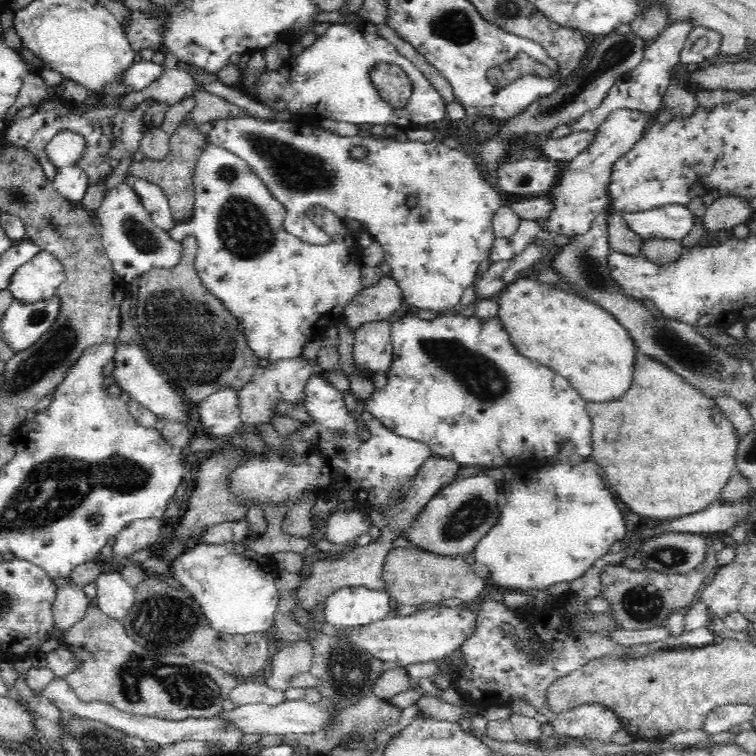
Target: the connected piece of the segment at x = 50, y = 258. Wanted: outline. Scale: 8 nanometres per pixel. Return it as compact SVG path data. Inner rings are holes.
M41 250L15 270L9 289L15 300L36 303L54 297L65 278L64 265L50 252Z

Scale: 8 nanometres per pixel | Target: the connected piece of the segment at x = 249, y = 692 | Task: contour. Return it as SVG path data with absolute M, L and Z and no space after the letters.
M240 682L234 688L229 698L236 706L245 706L245 704L264 703L269 706L277 706L286 701L285 692L269 688L266 684L260 682Z

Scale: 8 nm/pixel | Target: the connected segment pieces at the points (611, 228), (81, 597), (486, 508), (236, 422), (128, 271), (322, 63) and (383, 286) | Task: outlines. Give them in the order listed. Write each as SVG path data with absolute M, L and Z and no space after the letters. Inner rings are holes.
M611 209L607 216L610 250L630 253L630 255L644 255L641 251L643 239L629 227L622 213Z
M68 584L58 587L53 604L55 628L67 633L76 622L80 622L89 609L88 599L80 585Z
M487 471L462 480L451 480L424 505L414 522L402 529L399 536L404 536L414 546L434 554L452 558L474 555L476 544L492 530L500 516L497 481L498 474Z
M220 387L198 407L199 426L208 436L229 436L241 427L238 391Z
M124 182L114 187L106 194L102 205L96 210L96 216L100 219L102 245L107 257L112 261L114 272L120 275L125 283L132 282L136 276L142 276L145 272L157 268L174 268L182 258L182 244L176 241L170 232L159 228L145 210L142 200L134 192L134 188L126 187Z
M358 19L351 23L334 23L330 25L325 33L316 38L315 42L308 48L303 48L300 54L293 54L284 62L277 71L268 71L264 68L258 80L249 83L245 78L245 66L240 69L241 78L235 85L238 91L248 92L248 96L257 103L262 103L276 111L288 110L295 117L306 116L308 118L322 118L337 120L338 122L350 122L350 124L371 124L375 128L382 128L388 124L395 124L401 128L412 128L414 125L430 124L442 120L446 113L446 105L442 96L434 89L428 78L406 57L386 40L380 37L376 31L378 28L372 21ZM387 62L395 64L404 70L412 83L411 97L404 108L392 108L390 103L384 100L380 93L375 90L370 81L370 70L380 64Z
M384 275L375 285L358 292L343 317L354 332L361 324L384 320L397 313L402 303L402 289L392 276Z

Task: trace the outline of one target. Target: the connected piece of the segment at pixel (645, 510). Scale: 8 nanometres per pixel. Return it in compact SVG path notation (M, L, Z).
M639 352L635 354L630 386L632 388L616 402L586 403L594 424L592 458L604 468L610 488L632 512L646 518L658 518L662 522L700 512L719 502L736 466L736 450L741 438L718 403L674 374L665 364Z

